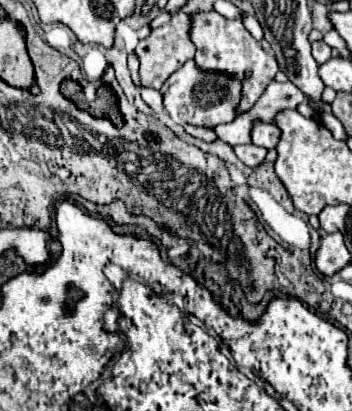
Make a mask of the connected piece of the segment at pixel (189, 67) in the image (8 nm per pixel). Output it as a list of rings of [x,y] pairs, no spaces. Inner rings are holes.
[[[195,59],[185,61],[161,87],[165,111],[179,125],[199,125],[207,129],[215,129],[215,125],[231,123],[237,113],[235,105],[239,105],[239,81],[235,77],[223,77],[223,73],[203,73],[195,65]]]

